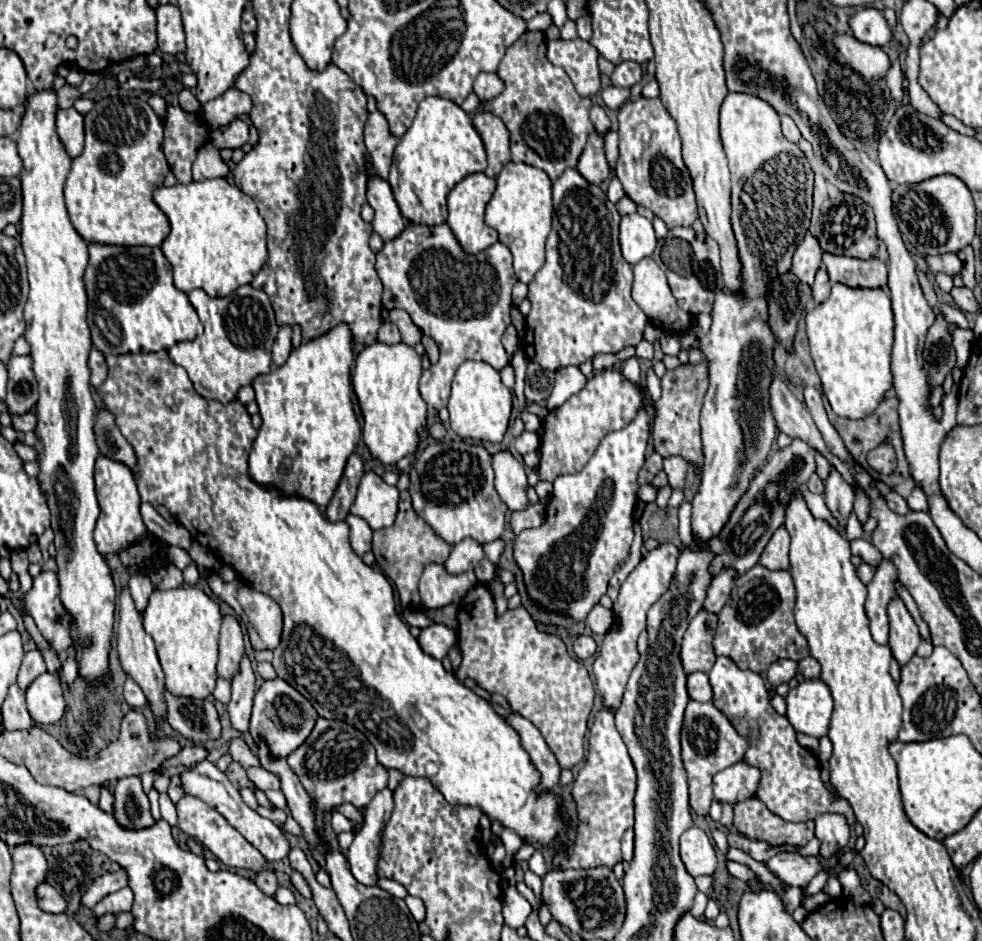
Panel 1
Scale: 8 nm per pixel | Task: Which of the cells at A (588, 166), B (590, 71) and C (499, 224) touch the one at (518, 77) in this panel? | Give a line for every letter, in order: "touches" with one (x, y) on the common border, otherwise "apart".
A: touches (583, 147)
B: touches (565, 72)
C: touches (542, 171)

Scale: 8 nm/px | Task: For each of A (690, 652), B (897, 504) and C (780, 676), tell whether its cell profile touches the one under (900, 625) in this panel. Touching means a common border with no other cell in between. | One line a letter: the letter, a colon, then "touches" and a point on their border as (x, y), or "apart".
A: apart
B: apart
C: apart

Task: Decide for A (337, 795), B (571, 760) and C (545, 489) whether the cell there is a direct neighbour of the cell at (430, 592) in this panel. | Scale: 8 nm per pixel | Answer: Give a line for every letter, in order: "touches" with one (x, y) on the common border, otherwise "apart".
A: apart
B: touches (468, 592)
C: apart

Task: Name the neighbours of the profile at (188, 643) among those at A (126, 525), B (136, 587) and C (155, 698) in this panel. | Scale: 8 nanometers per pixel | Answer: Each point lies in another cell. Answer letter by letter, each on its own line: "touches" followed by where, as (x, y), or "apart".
A: apart
B: touches (147, 602)
C: touches (155, 650)

